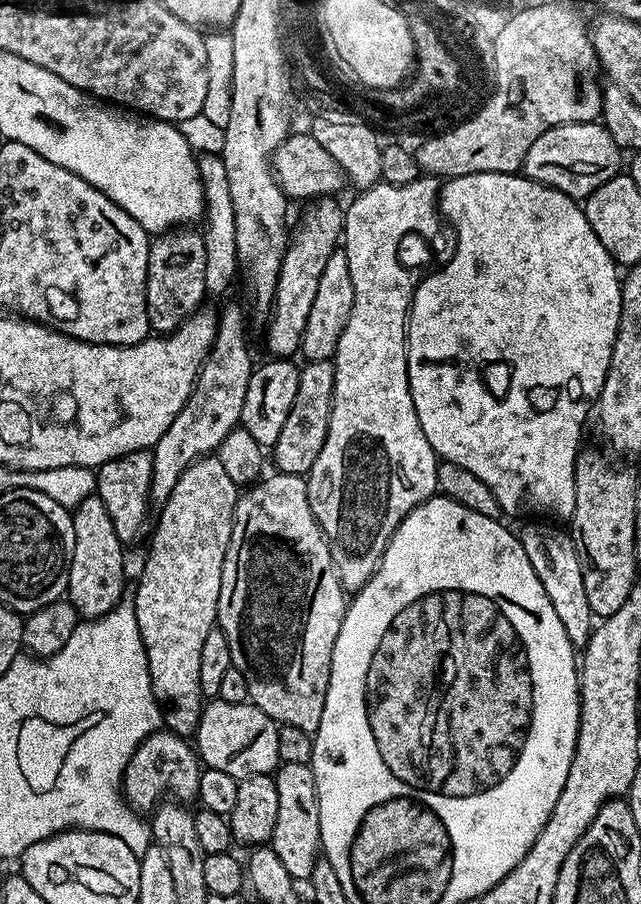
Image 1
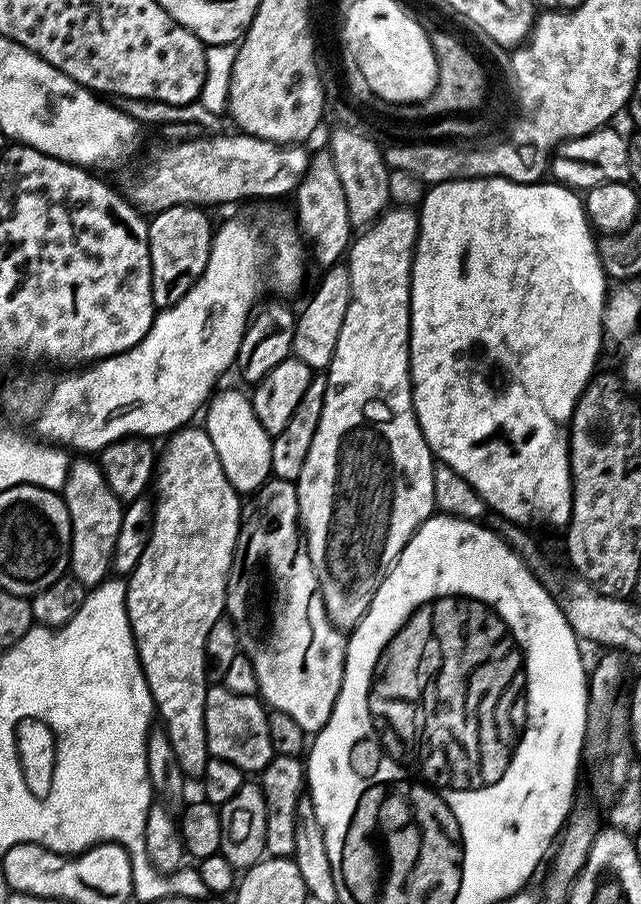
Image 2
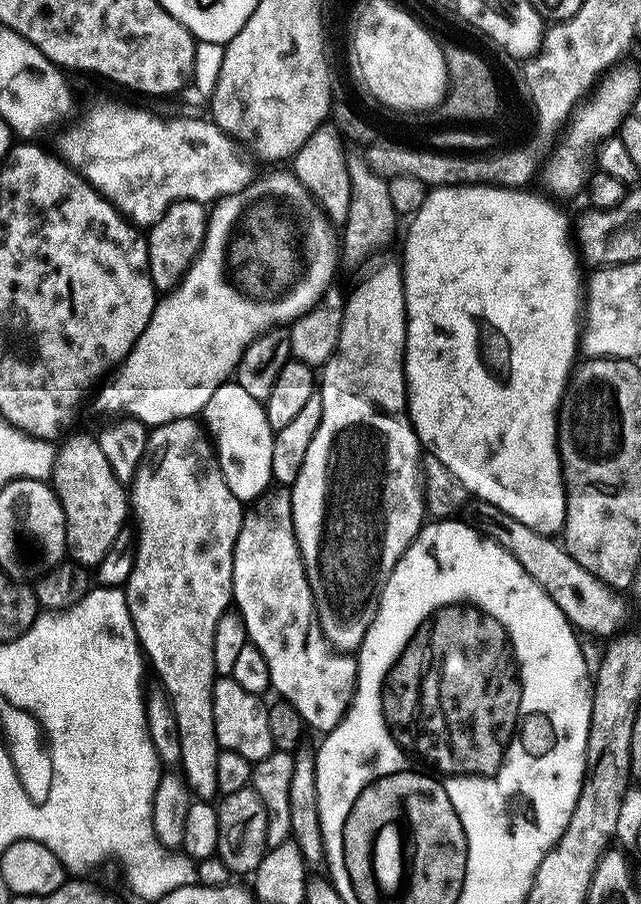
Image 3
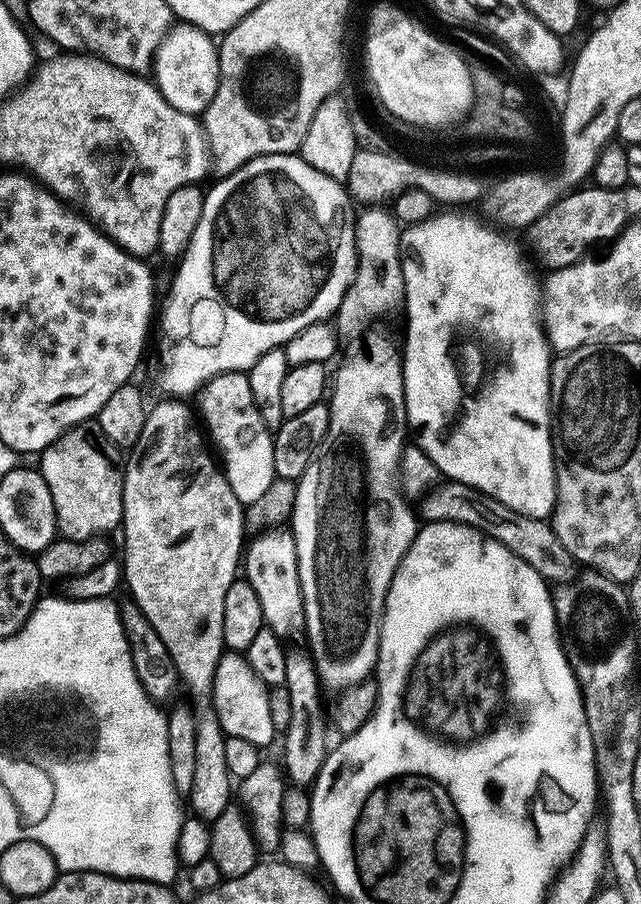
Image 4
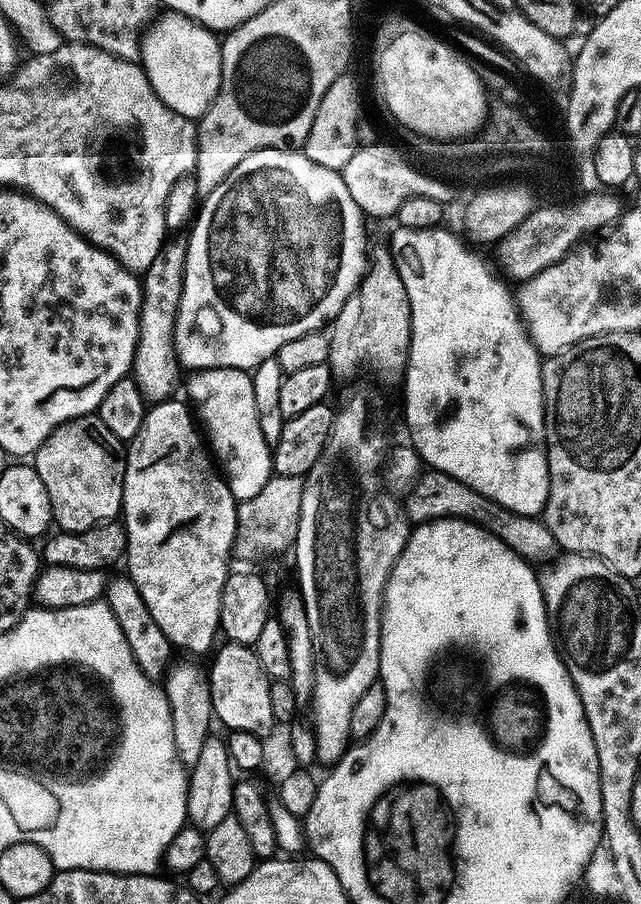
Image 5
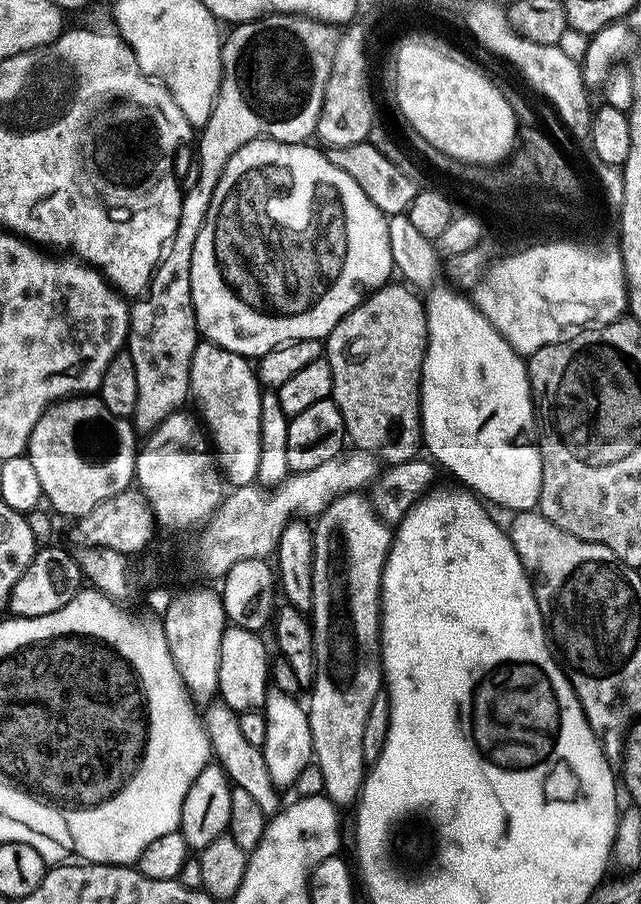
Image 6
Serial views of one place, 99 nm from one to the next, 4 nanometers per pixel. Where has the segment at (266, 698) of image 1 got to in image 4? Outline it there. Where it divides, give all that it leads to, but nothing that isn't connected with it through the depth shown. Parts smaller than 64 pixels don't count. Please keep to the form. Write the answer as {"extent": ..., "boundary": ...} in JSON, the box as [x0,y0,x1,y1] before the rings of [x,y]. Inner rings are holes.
{"extent":[242,527,304,638],"boundary":[[[287,527],[263,529],[261,536],[247,541],[242,552],[242,572],[257,595],[267,627],[280,638],[299,629],[304,622],[304,600],[300,597],[300,575],[296,565],[296,539]]]}

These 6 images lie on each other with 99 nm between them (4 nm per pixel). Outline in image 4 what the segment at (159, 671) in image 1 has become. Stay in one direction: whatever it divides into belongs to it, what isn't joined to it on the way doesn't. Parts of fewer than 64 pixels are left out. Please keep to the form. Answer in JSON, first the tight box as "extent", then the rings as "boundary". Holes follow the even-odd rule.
{"extent":[122,398,246,822],"boundary":[[[172,398],[165,401],[165,404],[156,404],[153,408],[151,405],[142,426],[142,434],[138,434],[138,442],[130,450],[129,456],[132,457],[128,460],[128,468],[126,464],[123,469],[122,580],[126,588],[128,584],[127,595],[136,601],[150,626],[158,632],[162,646],[176,667],[182,688],[184,684],[185,690],[192,695],[190,711],[196,722],[196,741],[191,811],[201,820],[211,822],[218,818],[218,814],[222,814],[222,810],[226,810],[231,797],[228,795],[234,792],[234,781],[226,770],[224,731],[212,706],[212,683],[214,670],[226,651],[222,634],[222,606],[226,603],[226,590],[230,590],[238,578],[238,569],[242,564],[242,549],[246,544],[246,508],[238,502],[234,490],[230,490],[221,465],[208,457],[209,445],[205,433],[198,427],[194,412],[192,417],[191,410],[184,405],[187,403]]]}

